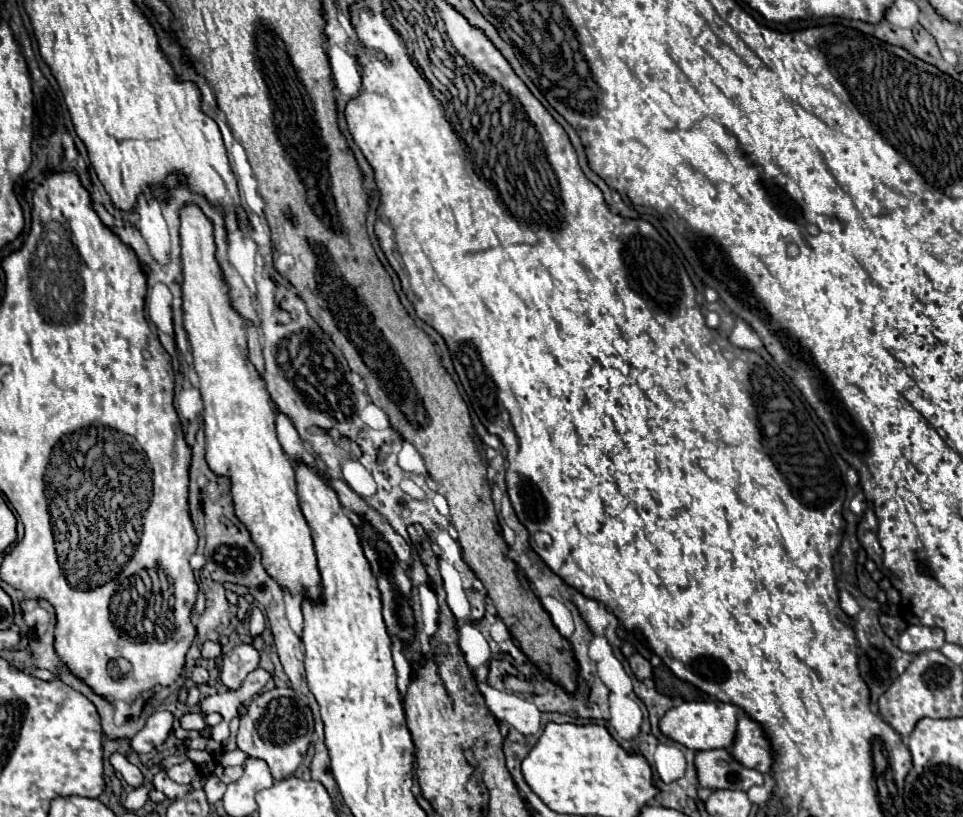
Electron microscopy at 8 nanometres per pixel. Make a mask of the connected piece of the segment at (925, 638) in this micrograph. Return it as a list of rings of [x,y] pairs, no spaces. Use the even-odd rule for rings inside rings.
[[[908,626],[902,636],[898,638],[898,648],[904,652],[924,652],[924,650],[938,650],[944,644],[944,632],[940,628],[928,626]]]

